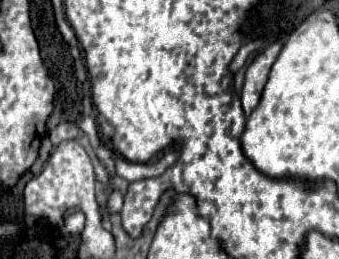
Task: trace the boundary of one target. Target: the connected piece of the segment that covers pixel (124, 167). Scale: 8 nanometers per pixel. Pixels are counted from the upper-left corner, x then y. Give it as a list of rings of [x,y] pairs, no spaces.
[[[174,146],[155,163],[133,163],[121,157],[119,153],[113,151],[113,161],[115,161],[115,173],[127,181],[139,181],[139,179],[149,179],[149,177],[159,177],[165,173],[169,165],[173,165],[180,156],[180,146]]]

